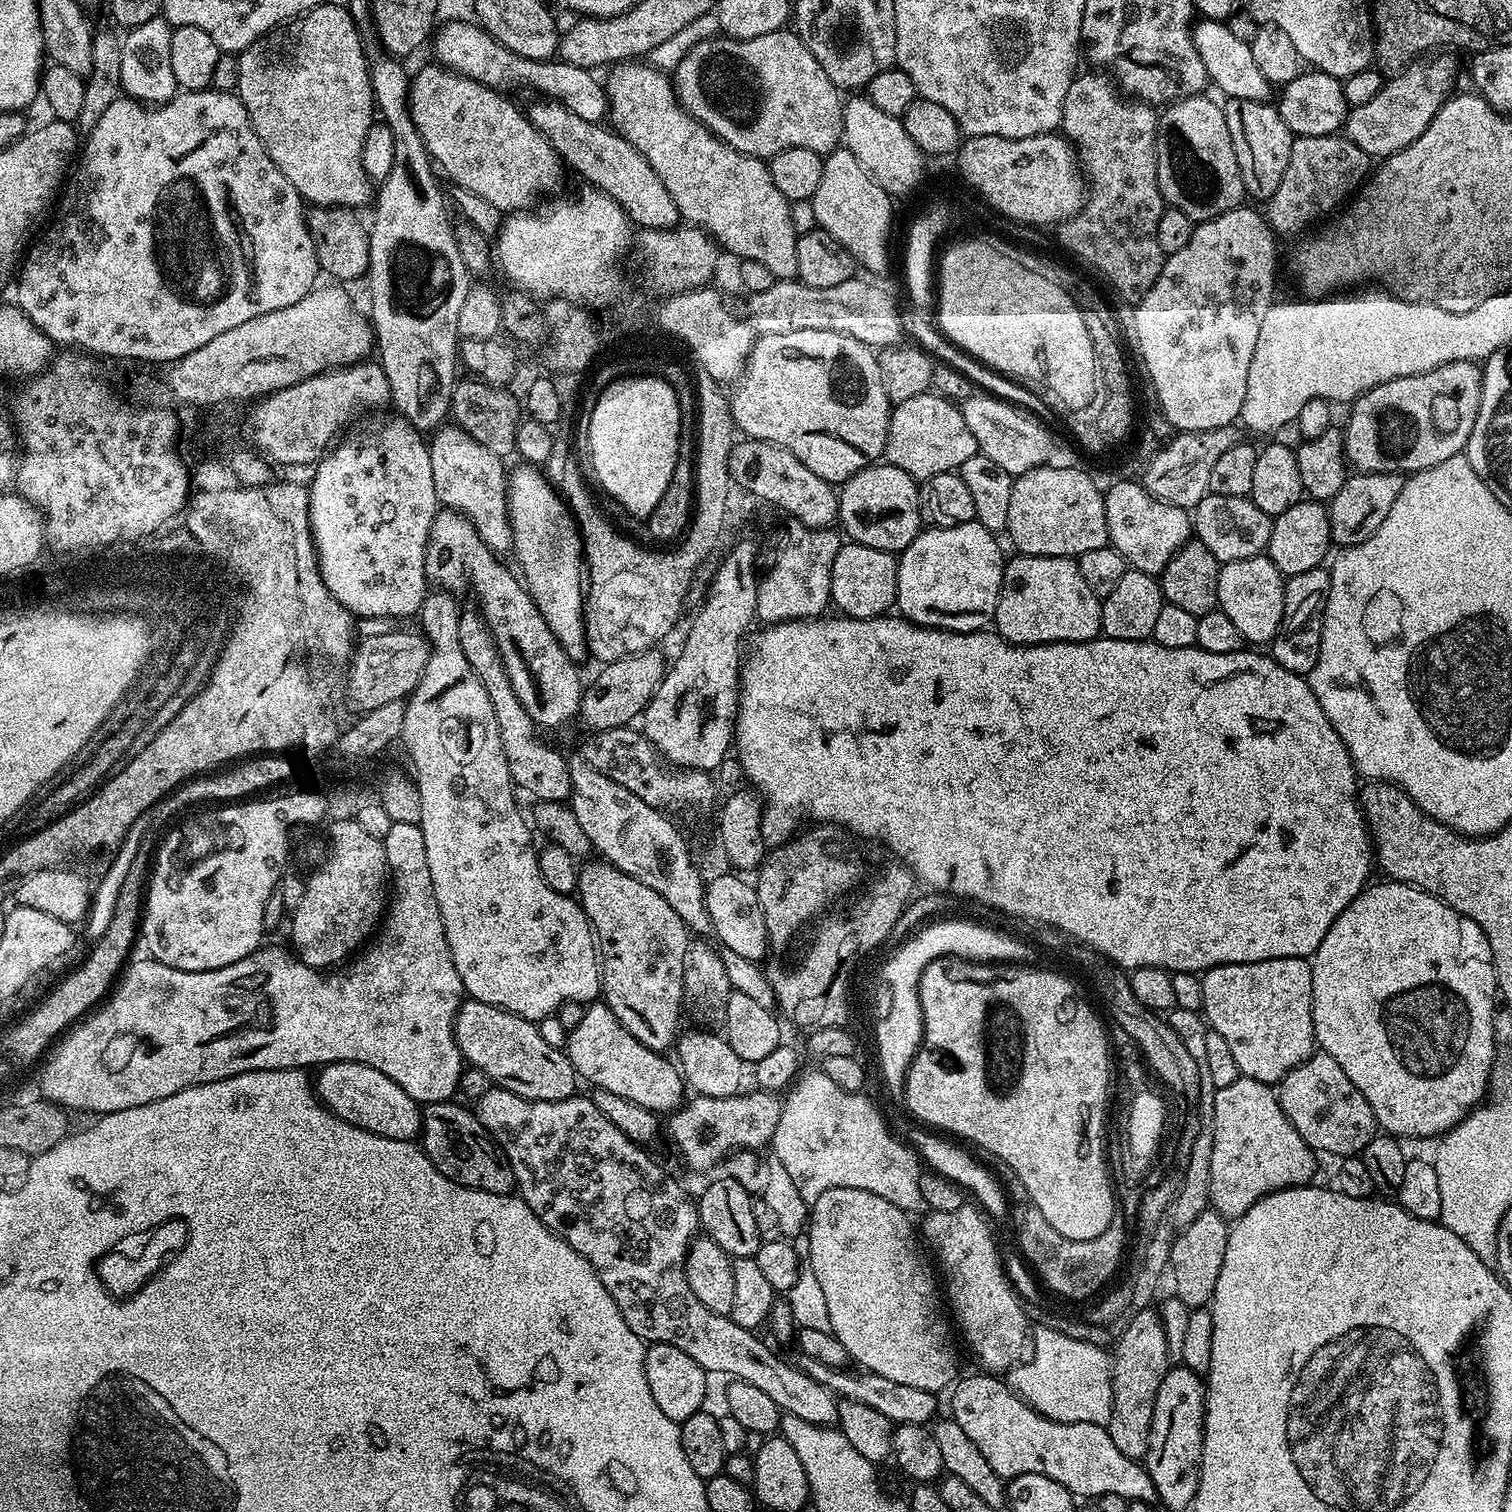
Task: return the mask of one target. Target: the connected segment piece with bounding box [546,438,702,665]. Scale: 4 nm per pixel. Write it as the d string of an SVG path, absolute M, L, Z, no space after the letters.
M560 438L553 439L552 450L550 452L550 458L546 465L546 475L549 480L552 481L552 487L564 497L564 502L568 506L568 511L572 513L572 518L576 522L577 528L580 529L580 547L584 554L584 567L586 569L586 599L584 602L584 627L588 634L588 650L589 653L594 657L597 656L600 659L599 663L601 665L613 664L618 662L622 658L627 656L636 656L640 652L646 652L657 647L656 644L659 640L664 640L672 632L672 627L680 620L680 611L684 608L684 599L688 596L688 587L692 584L692 576L696 576L697 573L701 571L701 564L680 564L680 568L676 568L676 564L672 564L672 560L676 560L675 550L661 550L659 547L651 546L652 548L647 548L644 544L639 544L636 540L631 540L628 536L623 536L614 525L608 521L608 516L606 513L600 509L600 504L598 501L592 497L592 492L588 489L589 477L586 475L584 477L584 472L580 469L580 464L576 461L576 456L567 448L566 445L560 441Z

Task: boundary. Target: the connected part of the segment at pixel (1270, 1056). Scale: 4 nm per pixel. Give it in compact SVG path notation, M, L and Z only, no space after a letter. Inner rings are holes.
M1303 956L1270 958L1262 962L1250 962L1249 964L1223 964L1217 968L1210 968L1202 976L1202 998L1204 999L1202 1016L1207 1023L1207 1027L1211 1031L1222 1034L1222 1039L1226 1041L1226 1046L1230 1049L1234 1062L1238 1062L1238 1070L1242 1076L1249 1076L1263 1084L1276 1086L1283 1080L1285 1074L1290 1070L1294 1070L1294 1066L1306 1062L1312 1057L1313 1052L1317 1051L1318 1045L1314 1034L1314 1018L1312 1017L1312 965Z

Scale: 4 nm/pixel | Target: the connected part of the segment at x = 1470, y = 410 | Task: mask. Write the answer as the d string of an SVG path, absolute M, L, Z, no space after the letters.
M1459 360L1458 362L1446 362L1446 366L1438 366L1429 372L1414 374L1406 378L1394 378L1390 382L1382 382L1366 392L1360 393L1351 401L1348 412L1348 425L1343 425L1344 455L1351 467L1356 472L1399 472L1411 474L1421 472L1430 466L1438 466L1438 462L1446 462L1446 458L1454 458L1461 455L1467 449L1470 430L1474 430L1474 418L1478 418L1478 406L1482 402L1482 368L1475 360Z

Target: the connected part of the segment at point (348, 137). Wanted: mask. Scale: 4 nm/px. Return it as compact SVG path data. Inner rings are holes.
M321 2L316 8L312 8L303 16L279 27L274 32L269 32L261 40L255 40L245 52L239 53L238 59L238 82L236 92L240 101L246 106L250 122L274 166L286 174L288 181L298 190L298 194L304 197L309 205L319 206L322 208L346 208L349 210L360 210L364 203L371 201L374 196L374 184L369 180L366 170L362 166L362 142L366 142L366 130L374 122L374 101L372 98L372 83L370 82L369 57L364 56L365 41L356 29L356 23L352 21L352 15L348 12L347 7L336 4Z

